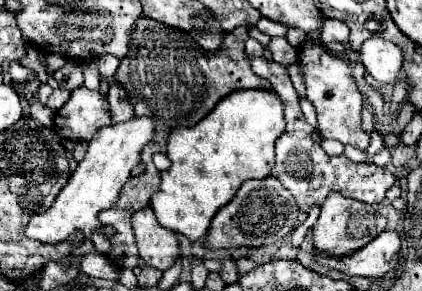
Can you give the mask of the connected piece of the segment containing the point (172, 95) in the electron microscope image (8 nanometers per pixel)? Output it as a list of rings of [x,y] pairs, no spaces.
[[[142,16],[136,22],[136,30],[132,32],[130,40],[130,54],[120,60],[120,68],[116,72],[116,80],[128,90],[128,96],[132,100],[134,112],[138,116],[148,116],[156,124],[156,136],[152,142],[148,142],[142,150],[142,164],[146,170],[130,178],[122,192],[120,198],[116,200],[116,208],[112,210],[102,210],[98,218],[104,225],[114,226],[116,234],[112,236],[112,250],[110,250],[110,262],[116,264],[118,268],[136,268],[136,240],[134,240],[134,230],[132,230],[132,214],[136,210],[142,210],[150,206],[152,194],[158,190],[160,184],[160,172],[152,164],[152,154],[162,152],[166,154],[166,142],[170,136],[170,130],[178,128],[180,124],[194,126],[202,118],[208,116],[208,112],[228,94],[236,90],[262,90],[262,88],[272,88],[268,86],[268,80],[252,74],[248,56],[244,54],[244,42],[248,38],[248,28],[240,26],[234,32],[224,36],[222,50],[220,54],[204,54],[204,50],[194,42],[194,38],[186,32],[180,32],[176,28],[164,26],[156,20],[150,20]]]

